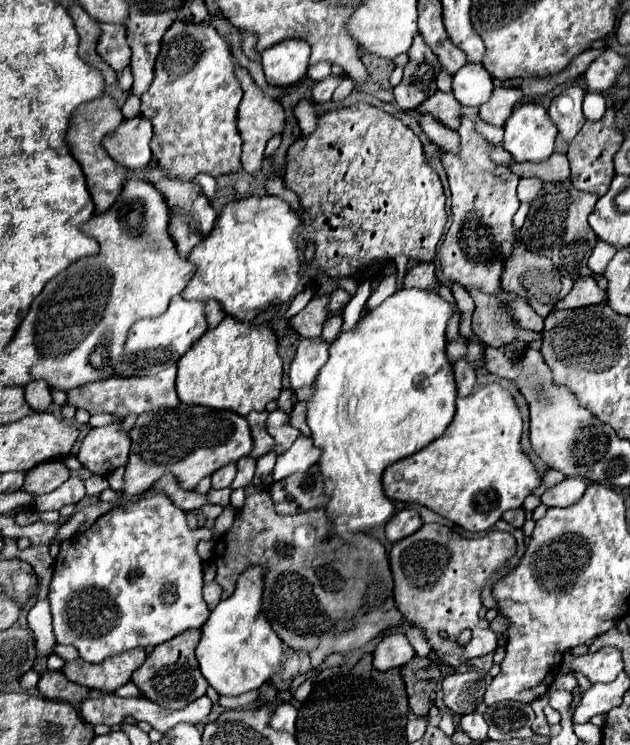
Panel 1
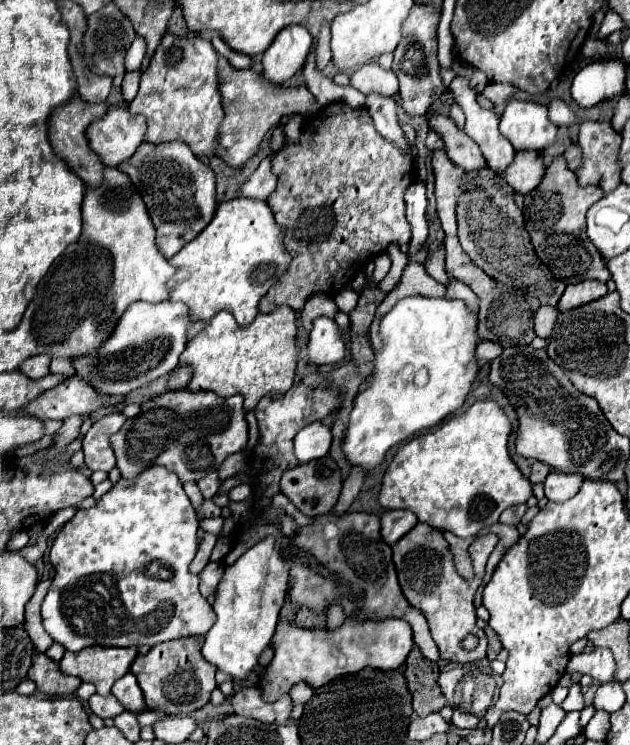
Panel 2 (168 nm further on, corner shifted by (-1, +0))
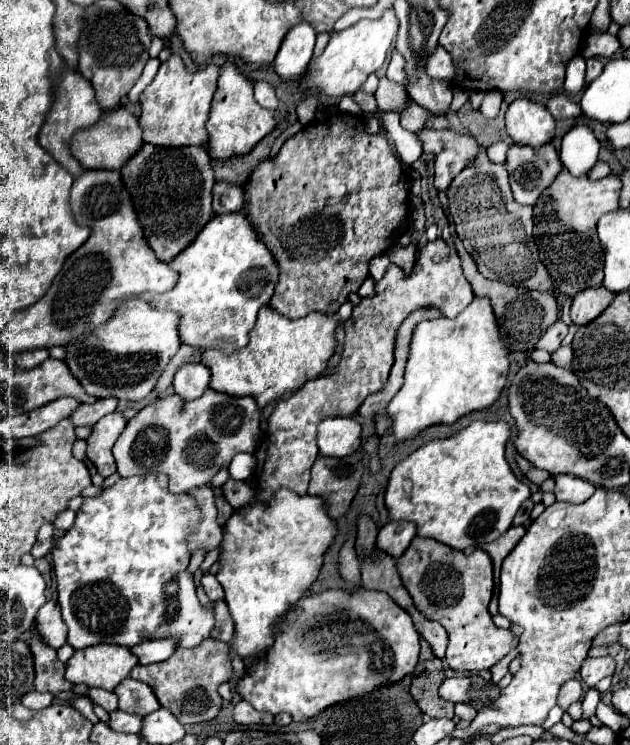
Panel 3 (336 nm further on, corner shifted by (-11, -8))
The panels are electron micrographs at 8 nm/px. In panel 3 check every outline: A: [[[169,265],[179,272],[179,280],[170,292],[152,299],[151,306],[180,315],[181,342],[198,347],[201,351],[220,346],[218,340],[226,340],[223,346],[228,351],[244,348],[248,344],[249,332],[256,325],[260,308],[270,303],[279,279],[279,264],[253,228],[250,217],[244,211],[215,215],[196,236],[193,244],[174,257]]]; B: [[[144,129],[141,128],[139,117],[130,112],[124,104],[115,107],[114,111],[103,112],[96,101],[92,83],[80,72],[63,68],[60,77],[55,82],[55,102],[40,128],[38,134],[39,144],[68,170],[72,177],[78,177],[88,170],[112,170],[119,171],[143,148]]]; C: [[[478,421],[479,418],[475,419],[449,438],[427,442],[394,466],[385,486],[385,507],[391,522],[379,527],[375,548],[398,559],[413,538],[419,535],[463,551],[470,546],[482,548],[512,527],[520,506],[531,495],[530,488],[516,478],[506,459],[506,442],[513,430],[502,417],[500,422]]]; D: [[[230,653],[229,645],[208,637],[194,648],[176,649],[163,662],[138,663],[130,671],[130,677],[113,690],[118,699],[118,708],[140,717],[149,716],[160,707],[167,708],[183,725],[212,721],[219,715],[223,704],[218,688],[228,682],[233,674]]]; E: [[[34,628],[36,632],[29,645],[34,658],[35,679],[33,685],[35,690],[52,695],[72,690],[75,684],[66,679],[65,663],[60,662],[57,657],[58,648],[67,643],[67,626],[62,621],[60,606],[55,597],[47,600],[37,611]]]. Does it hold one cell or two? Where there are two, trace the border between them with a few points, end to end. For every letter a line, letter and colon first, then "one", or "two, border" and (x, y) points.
A: one
B: two, border (104, 112), (93, 124), (79, 129), (71, 137), (71, 153), (88, 169)
C: two, border (391, 521), (408, 519), (416, 524), (417, 534)
D: two, border (130, 677), (143, 681), (151, 689), (161, 706)
E: two, border (36, 632), (44, 643), (56, 650)

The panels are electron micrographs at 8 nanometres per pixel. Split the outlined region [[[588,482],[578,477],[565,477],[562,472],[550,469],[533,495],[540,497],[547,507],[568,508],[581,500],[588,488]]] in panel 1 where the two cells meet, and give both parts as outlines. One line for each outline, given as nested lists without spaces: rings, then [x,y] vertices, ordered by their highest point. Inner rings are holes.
[[[550,469],[544,476],[542,476],[542,482],[538,488],[533,490],[533,495],[541,497],[545,495],[545,492],[549,491],[553,486],[557,486],[560,482],[565,480],[565,475],[555,469]]]
[[[566,477],[540,497],[547,507],[568,508],[581,500],[588,488],[588,482],[578,477]]]

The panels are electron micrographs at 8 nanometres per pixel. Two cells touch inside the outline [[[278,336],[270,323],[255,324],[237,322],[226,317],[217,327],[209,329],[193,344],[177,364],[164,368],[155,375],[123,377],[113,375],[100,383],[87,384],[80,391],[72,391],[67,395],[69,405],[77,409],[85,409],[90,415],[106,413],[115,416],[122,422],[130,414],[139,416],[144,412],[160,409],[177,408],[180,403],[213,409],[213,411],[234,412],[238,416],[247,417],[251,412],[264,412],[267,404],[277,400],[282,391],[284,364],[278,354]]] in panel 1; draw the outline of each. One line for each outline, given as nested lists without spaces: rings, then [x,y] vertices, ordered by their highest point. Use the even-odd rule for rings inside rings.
[[[226,317],[217,327],[209,329],[177,361],[176,391],[180,403],[213,409],[213,411],[234,412],[247,417],[251,412],[264,412],[267,404],[277,400],[282,391],[284,364],[278,354],[278,336],[270,323],[255,324],[237,322]]]
[[[173,364],[164,368],[155,375],[123,377],[113,375],[108,380],[100,383],[87,384],[80,391],[72,391],[67,395],[69,405],[77,409],[85,409],[90,415],[106,413],[115,416],[122,422],[130,414],[139,416],[144,412],[152,412],[160,409],[177,408],[180,400],[176,391],[177,365]]]

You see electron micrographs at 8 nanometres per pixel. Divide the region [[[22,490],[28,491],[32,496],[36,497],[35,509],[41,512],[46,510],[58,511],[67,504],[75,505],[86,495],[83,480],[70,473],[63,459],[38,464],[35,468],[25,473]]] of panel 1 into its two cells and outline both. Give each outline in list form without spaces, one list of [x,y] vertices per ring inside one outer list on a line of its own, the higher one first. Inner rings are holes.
[[[63,459],[44,462],[25,473],[22,490],[28,491],[34,497],[48,494],[68,480],[70,474]]]
[[[70,474],[68,480],[65,480],[59,488],[36,496],[36,511],[44,512],[46,510],[58,511],[67,504],[75,505],[86,495],[85,485],[81,478],[75,474]]]

